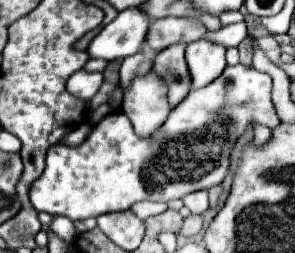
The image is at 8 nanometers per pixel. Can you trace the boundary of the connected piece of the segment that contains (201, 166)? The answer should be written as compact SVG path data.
M243 64L227 66L217 80L213 80L205 88L191 90L189 96L185 96L185 100L171 110L165 124L149 138L139 138L133 132L131 120L121 110L115 110L93 126L91 134L81 146L71 148L55 144L53 148L49 148L45 170L39 180L33 182L29 200L37 210L43 210L47 214L63 214L69 220L85 220L109 212L129 210L135 202L141 200L169 202L197 190L209 190L223 180L229 168L231 146L245 130L245 126L253 120L269 128L275 128L279 124L279 116L271 102L271 76Z

